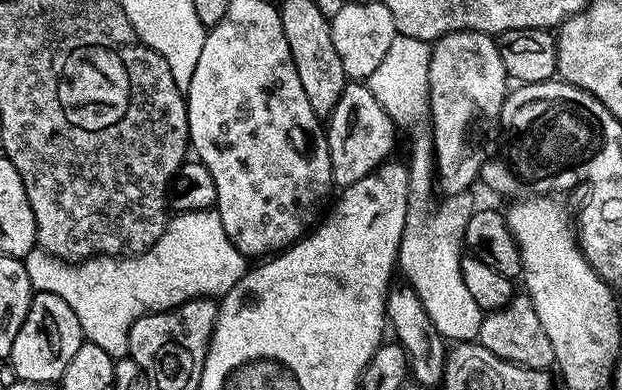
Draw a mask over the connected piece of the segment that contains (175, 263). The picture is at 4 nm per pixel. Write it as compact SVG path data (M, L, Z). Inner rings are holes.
M217 209L204 211L184 211L175 213L169 219L156 244L142 254L129 256L95 256L83 262L65 262L52 256L47 250L36 248L28 252L24 259L28 280L37 292L52 292L60 296L76 312L80 320L82 337L87 342L104 348L115 360L127 357L130 353L130 325L140 320L145 314L159 314L161 310L174 310L194 298L221 299L234 287L248 269L248 259L228 240L224 232L224 223L220 221Z

